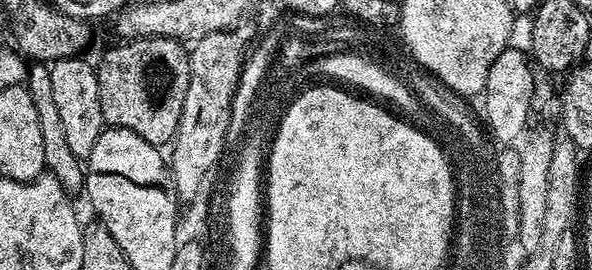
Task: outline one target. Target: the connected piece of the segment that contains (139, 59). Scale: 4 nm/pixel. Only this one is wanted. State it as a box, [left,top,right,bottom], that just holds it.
[96,37,187,147]

